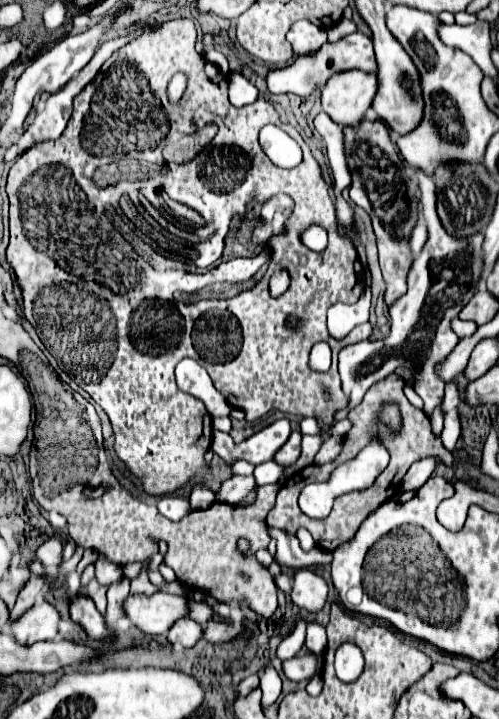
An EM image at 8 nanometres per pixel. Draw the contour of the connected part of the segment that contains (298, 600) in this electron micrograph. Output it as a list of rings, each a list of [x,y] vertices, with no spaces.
[[[308,568],[296,570],[292,578],[290,598],[300,610],[306,610],[312,614],[320,612],[322,606],[326,604],[326,596],[328,596],[328,584],[324,582],[324,578],[320,578],[316,572]]]

